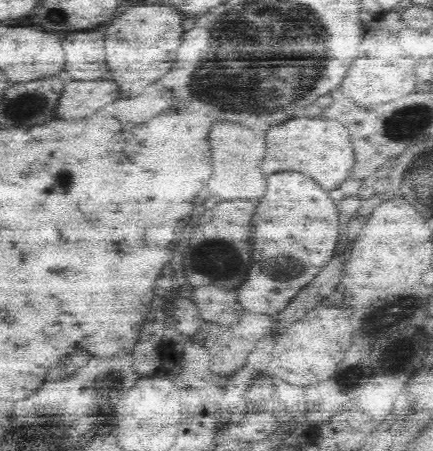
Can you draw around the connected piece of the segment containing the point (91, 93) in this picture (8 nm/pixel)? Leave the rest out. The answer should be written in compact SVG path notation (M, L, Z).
M68 82L60 96L56 116L60 120L80 120L118 98L120 94L114 82Z

